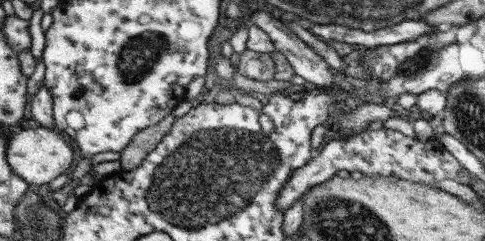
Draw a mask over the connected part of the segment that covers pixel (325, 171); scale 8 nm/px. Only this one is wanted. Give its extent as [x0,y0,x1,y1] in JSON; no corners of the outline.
[276,127,465,212]

